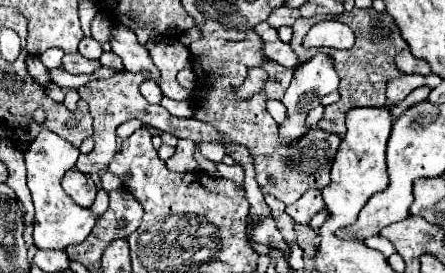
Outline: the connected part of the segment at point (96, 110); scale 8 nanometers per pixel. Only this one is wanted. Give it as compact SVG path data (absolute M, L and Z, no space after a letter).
M122 71L122 73L116 73L110 77L110 93L114 97L100 97L100 79L98 81L90 81L82 87L78 87L78 93L80 93L80 99L84 99L88 105L90 105L90 113L94 117L94 139L96 139L96 145L90 153L86 155L80 155L78 161L76 161L76 169L82 171L82 173L104 173L108 169L108 161L116 155L118 149L116 144L116 127L128 119L140 119L144 125L148 127L156 127L160 131L168 131L172 135L176 135L178 139L192 139L196 143L202 143L202 141L216 141L216 143L224 143L222 135L208 123L202 123L198 119L184 119L184 117L174 117L170 115L164 107L160 105L150 105L138 91L140 83L148 79L148 75L144 73L130 73L130 71Z

